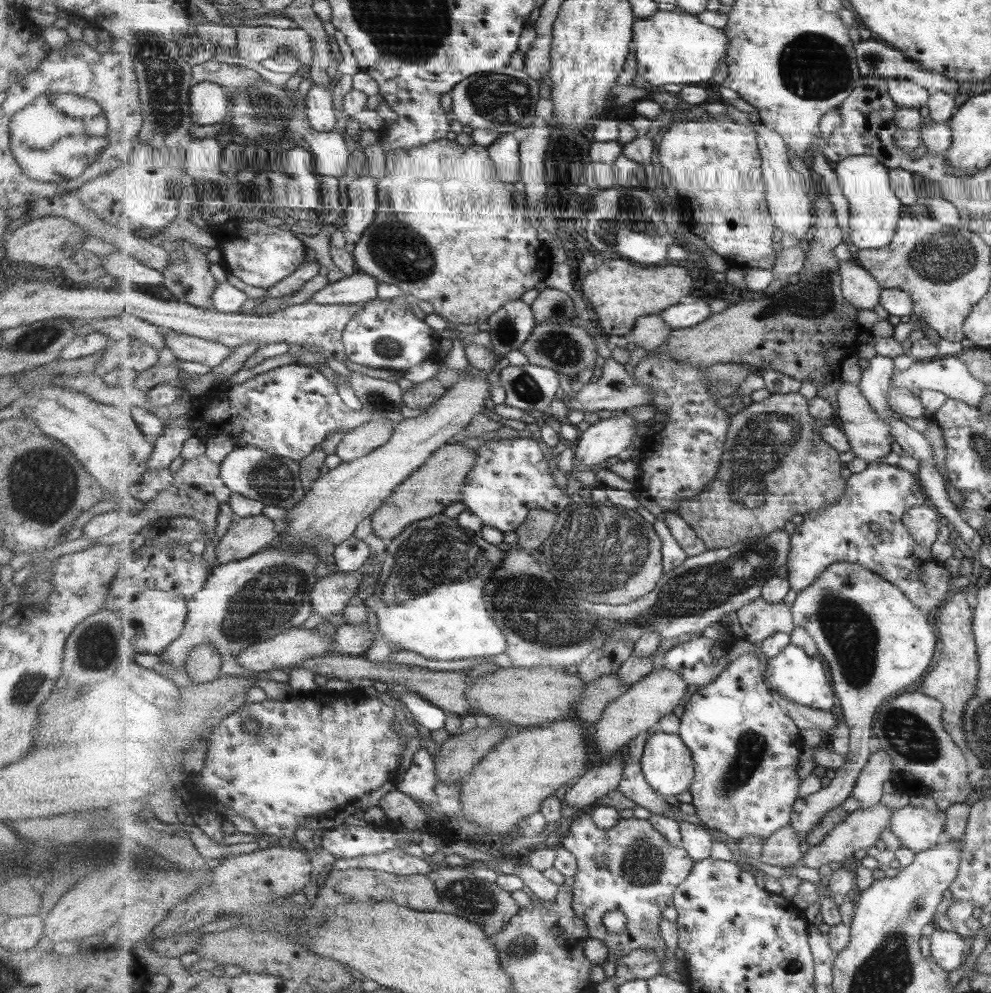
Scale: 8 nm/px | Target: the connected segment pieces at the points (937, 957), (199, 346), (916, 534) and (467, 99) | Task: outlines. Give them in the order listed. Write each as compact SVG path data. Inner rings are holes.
M934 930L927 937L931 958L947 972L959 968L961 955L965 954L965 941L953 931Z
M163 328L163 330L166 346L176 355L177 360L200 362L215 368L234 351L234 348L218 342L189 336L173 329Z
M924 504L910 508L903 521L911 536L917 541L917 544L924 546L927 550L931 548L933 540L935 540L935 534L937 533L937 516L938 512L927 508Z
M508 67L499 73L482 72L468 76L458 82L451 91L451 115L460 123L469 126L473 131L477 129L495 130L502 134L509 134L527 128L537 120L535 110L539 102L541 86L531 78L524 69L514 70Z

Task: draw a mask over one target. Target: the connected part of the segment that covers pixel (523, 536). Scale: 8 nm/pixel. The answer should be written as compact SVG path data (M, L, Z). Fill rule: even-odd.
M534 508L516 530L519 548L531 550L541 549L543 542L551 536L553 526L557 522L559 512L551 512L544 508Z

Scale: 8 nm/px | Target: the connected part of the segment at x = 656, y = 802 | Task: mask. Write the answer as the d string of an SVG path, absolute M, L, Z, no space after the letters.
M627 760L625 766L625 772L618 788L627 798L636 802L639 806L643 806L653 812L654 815L659 815L661 813L669 812L670 805L665 802L665 796L661 793L658 793L648 782L643 773L641 760Z

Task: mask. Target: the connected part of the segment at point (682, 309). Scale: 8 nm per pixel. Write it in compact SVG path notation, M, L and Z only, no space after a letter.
M693 300L667 308L660 317L673 329L693 328L705 322L712 314L707 301Z

